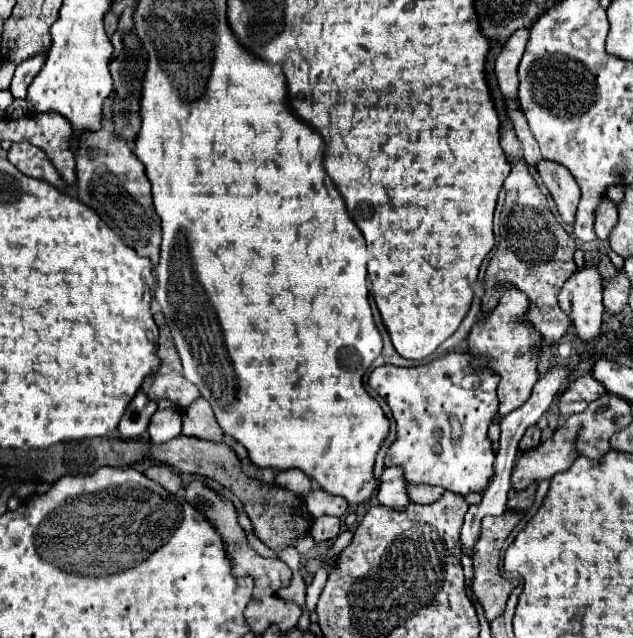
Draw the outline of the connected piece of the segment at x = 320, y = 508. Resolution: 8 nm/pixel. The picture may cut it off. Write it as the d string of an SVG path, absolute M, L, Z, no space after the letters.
M317 489L317 491L311 491L307 497L305 497L305 505L309 509L309 513L317 519L317 517L323 517L323 515L335 515L335 517L341 517L345 511L347 511L347 501L343 497L335 497L323 489Z

